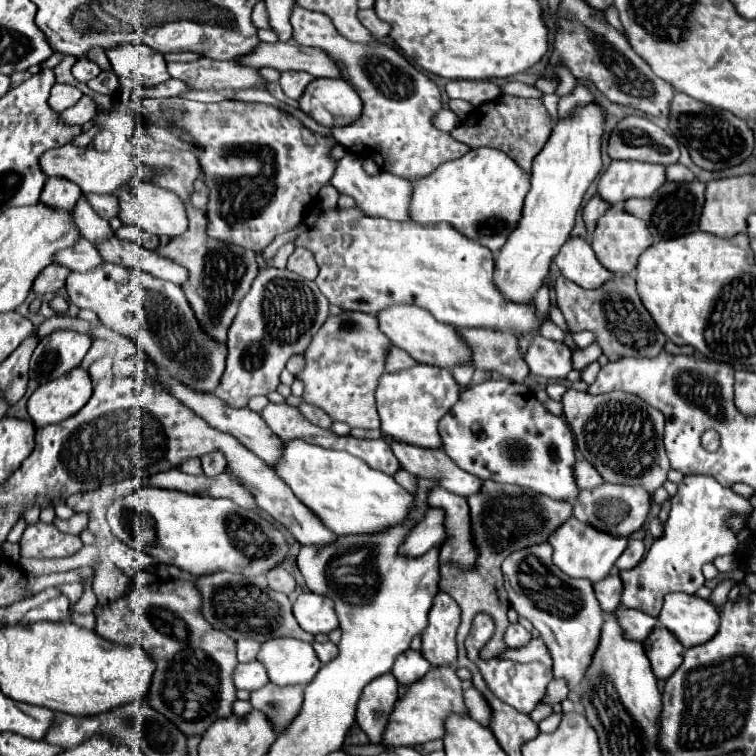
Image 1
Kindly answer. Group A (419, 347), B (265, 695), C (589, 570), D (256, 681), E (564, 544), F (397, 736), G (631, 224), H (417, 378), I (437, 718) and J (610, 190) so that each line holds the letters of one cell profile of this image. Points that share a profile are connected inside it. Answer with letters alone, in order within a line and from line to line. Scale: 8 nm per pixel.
A
B
C E
D
F I
G
H
J

